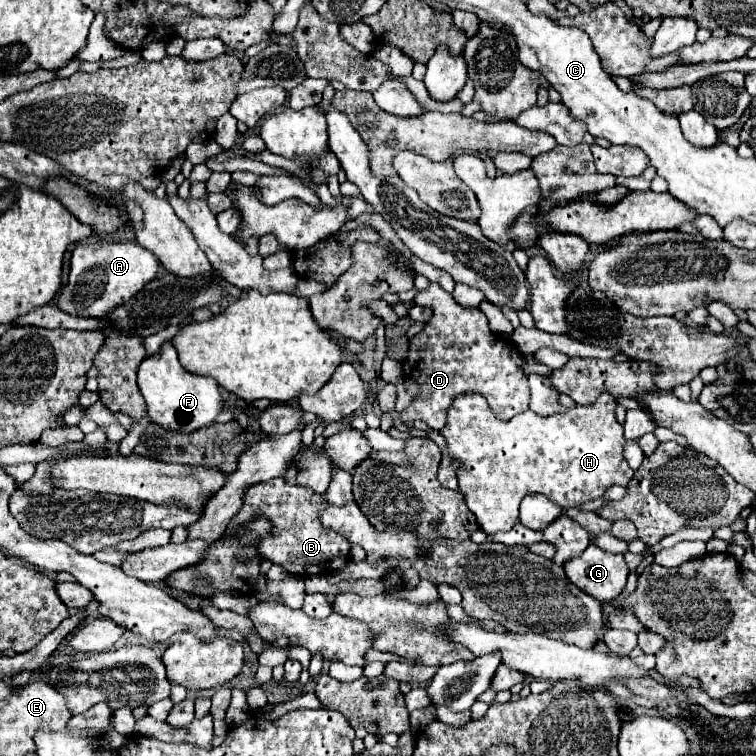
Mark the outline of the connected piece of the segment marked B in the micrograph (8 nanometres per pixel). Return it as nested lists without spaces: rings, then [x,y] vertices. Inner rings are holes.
[[[273,478],[269,482],[255,484],[247,488],[245,502],[239,514],[231,520],[225,534],[237,536],[237,530],[243,522],[251,522],[255,514],[267,516],[275,530],[267,538],[263,538],[257,546],[261,558],[271,560],[277,566],[283,566],[289,574],[297,578],[307,578],[311,574],[327,574],[349,564],[351,544],[337,532],[321,526],[321,512],[325,506],[325,498],[313,494],[309,488],[301,488],[297,484],[289,484],[285,478]]]

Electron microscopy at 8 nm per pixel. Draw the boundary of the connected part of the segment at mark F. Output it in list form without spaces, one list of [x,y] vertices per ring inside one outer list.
[[[167,340],[157,354],[147,356],[141,362],[137,370],[137,384],[147,402],[151,422],[159,426],[181,432],[193,432],[201,426],[213,424],[215,416],[221,412],[221,394],[217,382],[211,376],[197,376],[187,372],[179,364],[177,350],[171,340]]]

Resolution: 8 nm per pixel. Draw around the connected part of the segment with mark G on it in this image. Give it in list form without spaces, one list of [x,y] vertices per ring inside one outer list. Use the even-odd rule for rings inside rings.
[[[595,544],[569,562],[565,562],[567,578],[581,588],[585,594],[597,598],[599,602],[611,602],[617,598],[627,584],[627,564],[621,554],[611,554]]]

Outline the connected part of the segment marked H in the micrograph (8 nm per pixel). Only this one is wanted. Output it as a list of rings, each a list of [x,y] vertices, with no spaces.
[[[459,394],[447,410],[447,424],[441,430],[441,436],[447,440],[449,452],[461,462],[457,472],[459,490],[463,492],[469,510],[477,516],[483,532],[495,534],[499,530],[511,530],[511,526],[519,522],[519,502],[525,494],[539,492],[563,508],[577,508],[587,500],[601,498],[603,492],[613,484],[627,486],[633,478],[633,470],[623,458],[623,446],[627,438],[623,436],[623,426],[615,418],[615,408],[617,400],[611,394],[601,394],[593,406],[577,406],[565,414],[541,418],[527,410],[509,422],[501,422],[493,416],[481,394]]]

